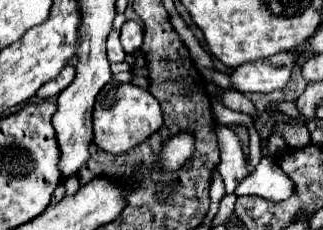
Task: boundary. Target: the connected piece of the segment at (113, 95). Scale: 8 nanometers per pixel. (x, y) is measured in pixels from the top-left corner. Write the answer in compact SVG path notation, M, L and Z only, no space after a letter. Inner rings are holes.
M111 80L105 84L105 88L99 92L95 100L93 110L93 130L95 130L95 144L109 152L109 154L125 154L135 144L141 144L147 140L147 136L155 134L163 126L163 116L159 102L143 88L133 84L121 84L117 80Z

